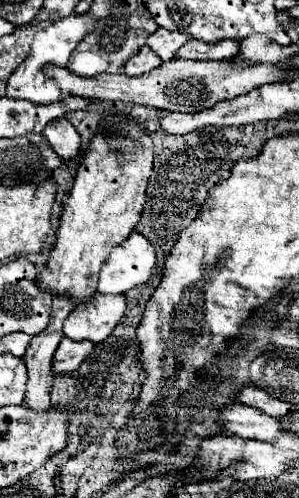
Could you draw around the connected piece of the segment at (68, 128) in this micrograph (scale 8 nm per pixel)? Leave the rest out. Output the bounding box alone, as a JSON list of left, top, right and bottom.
[43,118,81,160]

